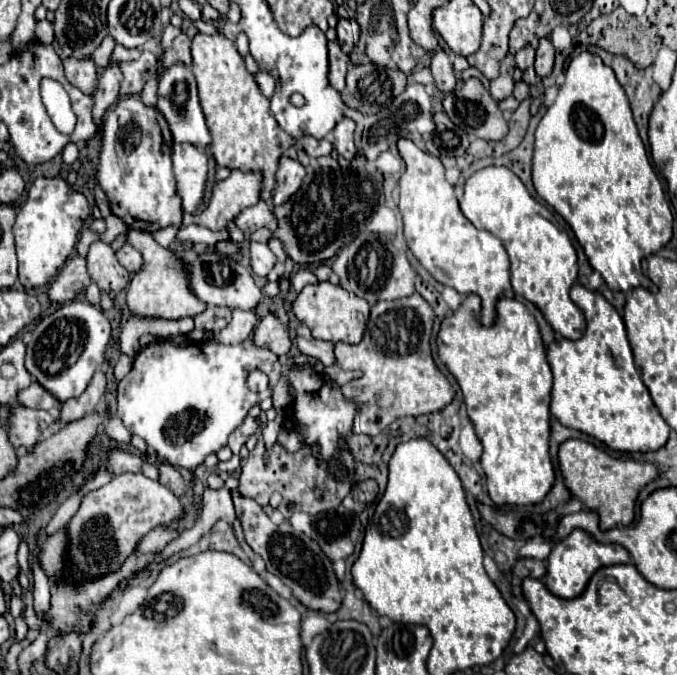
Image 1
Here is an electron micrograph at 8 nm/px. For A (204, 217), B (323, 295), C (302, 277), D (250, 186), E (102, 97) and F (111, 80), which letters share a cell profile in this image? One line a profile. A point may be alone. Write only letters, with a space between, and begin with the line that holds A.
A D
B
C
E F

